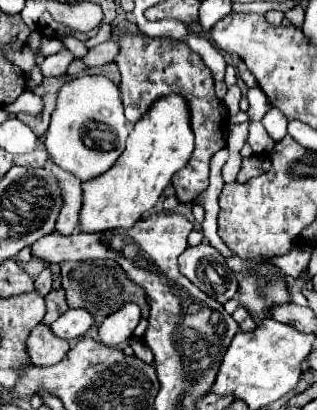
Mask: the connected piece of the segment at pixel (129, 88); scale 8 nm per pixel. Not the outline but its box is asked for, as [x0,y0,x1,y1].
[115,29,229,203]

